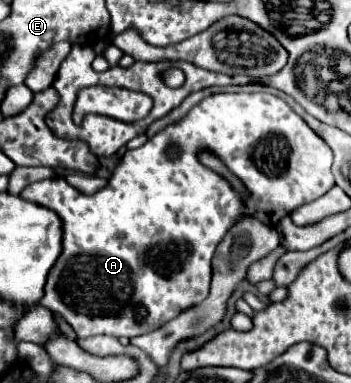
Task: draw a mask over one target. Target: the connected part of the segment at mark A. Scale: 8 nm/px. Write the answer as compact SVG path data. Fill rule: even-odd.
M243 92L213 94L191 108L181 122L167 126L147 140L145 146L127 150L113 170L109 184L99 192L83 194L61 176L39 180L21 192L21 198L57 212L63 222L63 250L49 272L41 304L65 318L79 338L99 334L133 338L147 334L207 298L213 250L239 216L247 214L269 226L277 226L281 218L301 204L323 196L335 184L331 162L333 154L327 142L323 142L281 98ZM199 148L209 148L217 154L227 168L243 180L251 196L241 198L217 172L205 168L197 160ZM169 150L177 150L179 154L171 156Z

